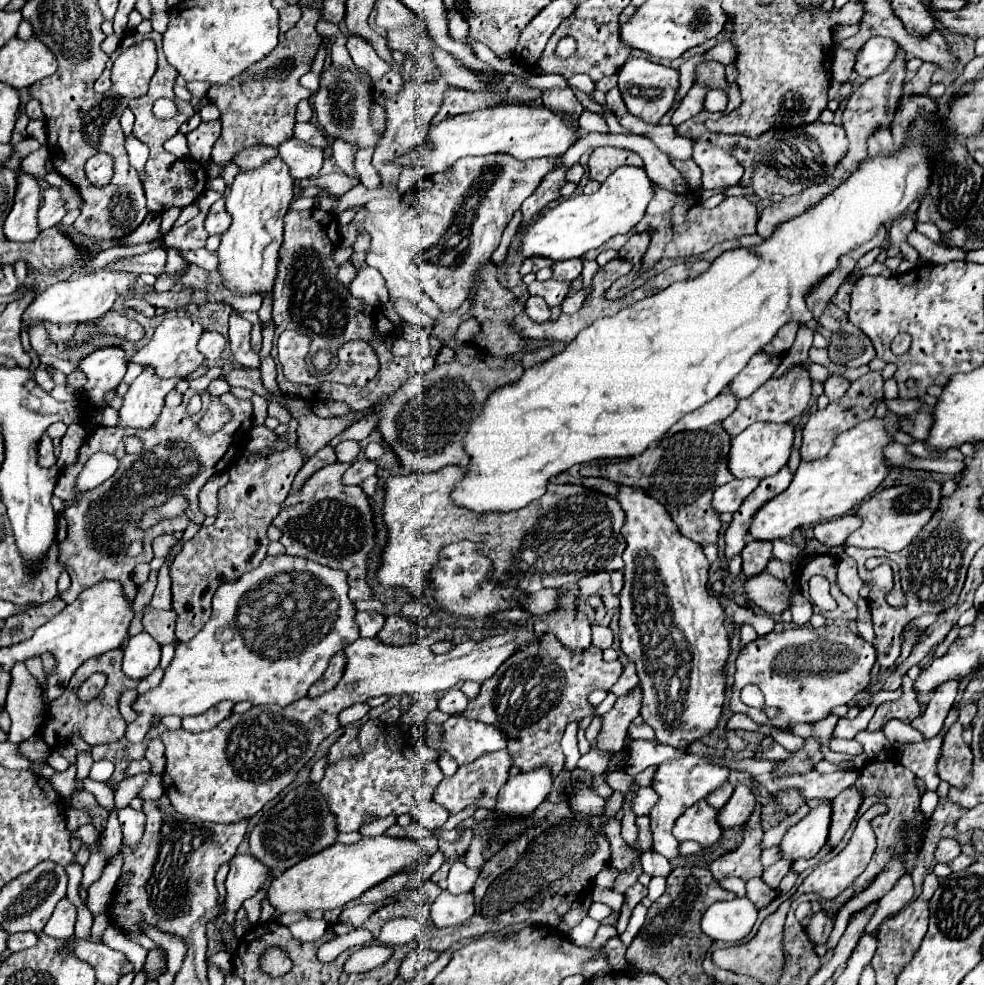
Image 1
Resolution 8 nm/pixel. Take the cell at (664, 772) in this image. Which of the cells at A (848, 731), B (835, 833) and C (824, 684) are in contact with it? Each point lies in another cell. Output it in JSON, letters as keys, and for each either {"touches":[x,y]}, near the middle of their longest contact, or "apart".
{"A":"apart","B":"apart","C":"apart"}

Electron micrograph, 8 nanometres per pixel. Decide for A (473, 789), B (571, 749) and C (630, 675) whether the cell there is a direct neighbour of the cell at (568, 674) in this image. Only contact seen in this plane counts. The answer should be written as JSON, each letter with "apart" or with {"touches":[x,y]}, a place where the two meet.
{"A":{"touches":[509,756]},"B":{"touches":[561,740]},"C":{"touches":[617,680]}}

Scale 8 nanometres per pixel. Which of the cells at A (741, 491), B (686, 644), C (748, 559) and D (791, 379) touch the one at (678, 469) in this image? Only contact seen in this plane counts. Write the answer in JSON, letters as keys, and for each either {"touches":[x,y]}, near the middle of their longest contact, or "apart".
{"A":{"touches":[713,496]},"B":{"touches":[666,510]},"C":"apart","D":{"touches":[725,430]}}

